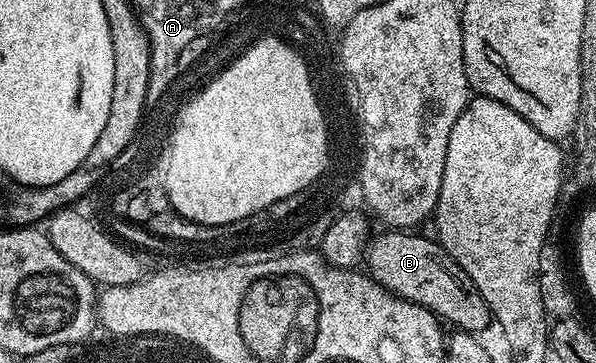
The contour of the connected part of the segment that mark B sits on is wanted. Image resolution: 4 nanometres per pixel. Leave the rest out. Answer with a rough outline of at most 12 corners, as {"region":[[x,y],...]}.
{"region":[[373,237],[369,275],[439,321],[482,334],[492,313],[437,239]]}

